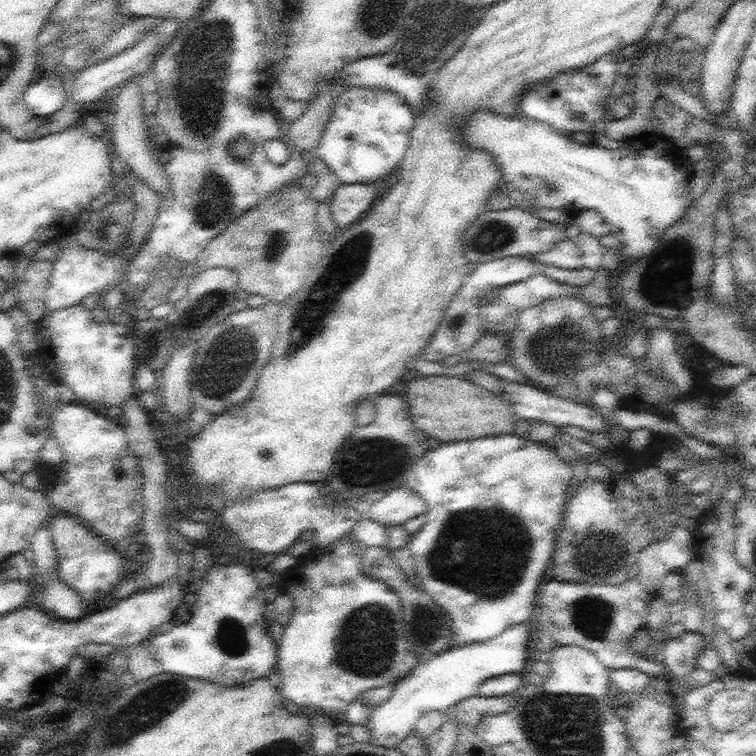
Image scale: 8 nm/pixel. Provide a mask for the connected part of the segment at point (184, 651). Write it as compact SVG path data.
M214 564L204 576L198 596L191 607L190 621L176 623L172 630L155 634L150 639L152 653L161 667L169 673L185 677L196 677L209 681L233 684L247 683L252 679L273 677L272 668L277 662L277 644L270 636L269 622L264 617L266 589L260 588L258 575L242 564Z

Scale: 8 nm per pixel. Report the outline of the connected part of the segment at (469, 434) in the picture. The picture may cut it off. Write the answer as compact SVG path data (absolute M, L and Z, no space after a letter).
M418 375L406 386L398 386L397 392L404 392L408 398L409 413L414 424L432 438L440 438L440 442L512 434L516 428L518 418L510 403L465 376Z

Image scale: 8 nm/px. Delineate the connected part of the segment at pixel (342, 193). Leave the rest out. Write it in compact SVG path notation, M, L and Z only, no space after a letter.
M372 184L342 185L333 194L331 211L340 230L358 221L378 200L378 192Z

